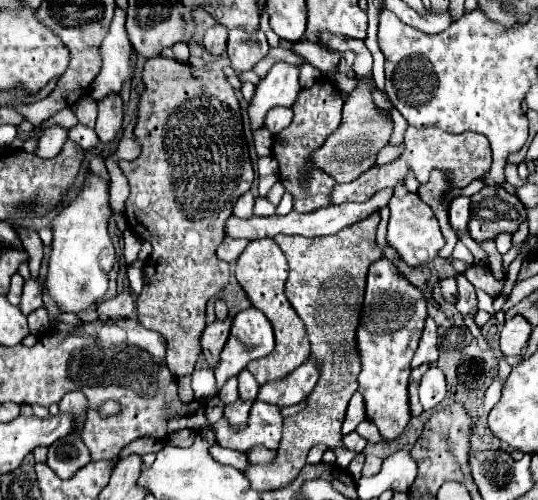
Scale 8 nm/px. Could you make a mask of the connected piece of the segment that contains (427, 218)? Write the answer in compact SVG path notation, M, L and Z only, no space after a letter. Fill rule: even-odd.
M404 184L394 186L394 196L390 198L388 208L390 208L390 222L386 234L388 246L398 254L400 260L404 260L412 268L426 266L428 262L432 262L438 256L440 248L444 246L444 238L440 234L440 226L432 208L428 208L426 202L418 198L418 194L410 194Z

